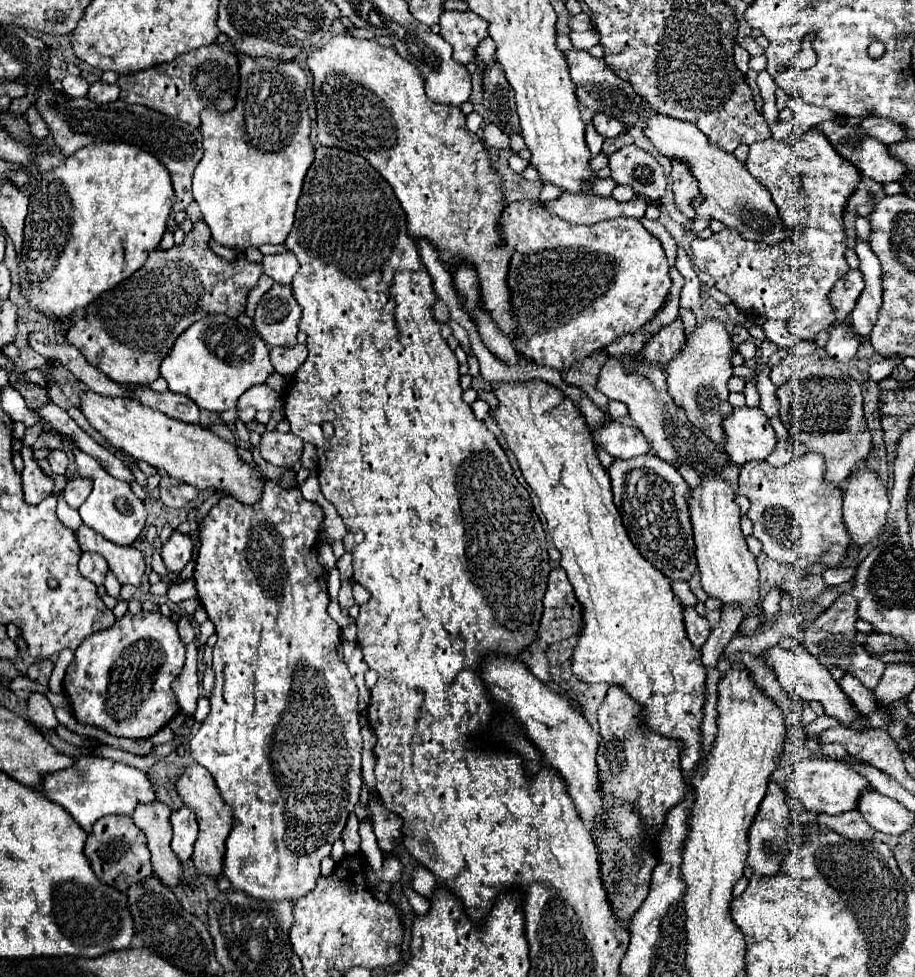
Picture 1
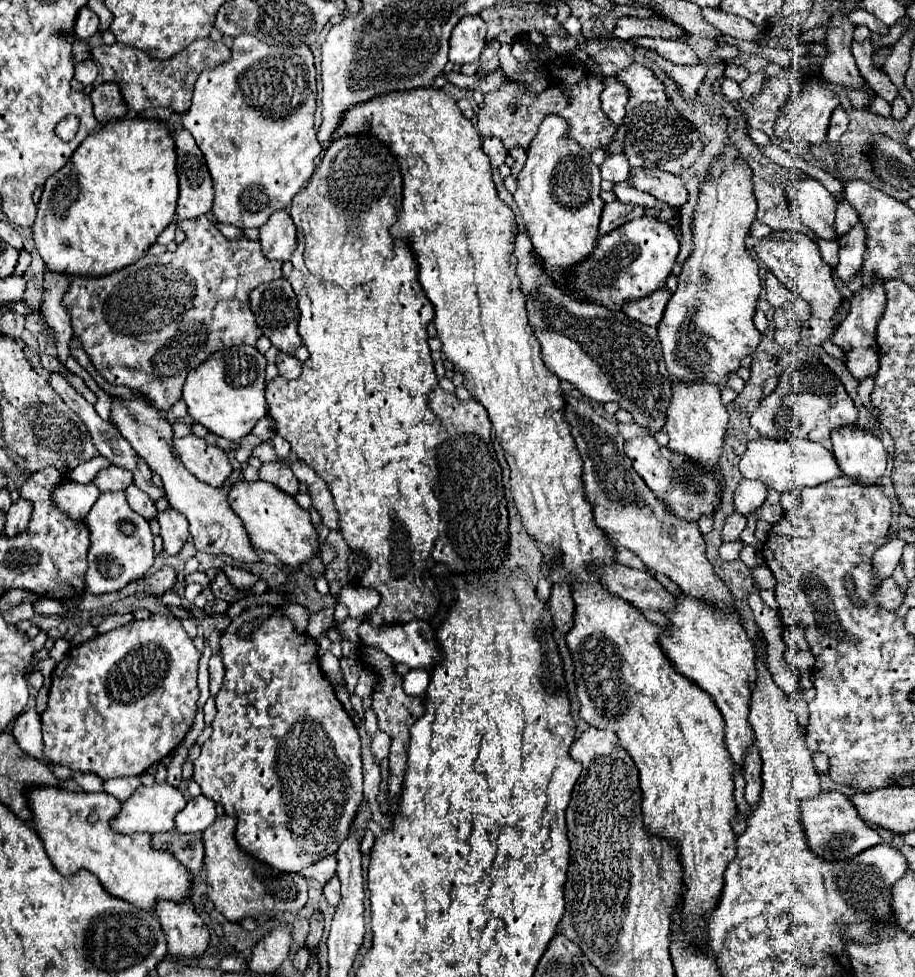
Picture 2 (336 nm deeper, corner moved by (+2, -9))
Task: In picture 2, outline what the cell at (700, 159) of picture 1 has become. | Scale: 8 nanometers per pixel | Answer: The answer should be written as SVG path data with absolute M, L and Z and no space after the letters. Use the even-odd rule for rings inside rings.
M777 231L763 237L761 243L755 247L755 253L773 271L773 275L781 283L785 283L793 293L801 295L805 301L811 303L813 317L805 323L805 327L801 331L801 343L805 347L817 347L823 341L827 341L831 337L833 329L837 327L833 323L833 315L835 315L835 309L841 305L841 295L833 283L833 269L823 261L819 247L811 237L807 237L803 233L795 233L785 241L775 241L773 239L775 235L777 235Z

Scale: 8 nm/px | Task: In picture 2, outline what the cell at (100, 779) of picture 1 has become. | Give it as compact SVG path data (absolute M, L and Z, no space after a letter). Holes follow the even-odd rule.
M155 783L151 787L137 787L129 799L125 799L121 803L121 811L117 813L117 817L111 819L111 827L117 833L137 833L137 831L145 831L145 833L155 833L155 831L171 831L173 829L173 819L175 815L185 807L185 797L181 795L181 791L173 785L165 783Z

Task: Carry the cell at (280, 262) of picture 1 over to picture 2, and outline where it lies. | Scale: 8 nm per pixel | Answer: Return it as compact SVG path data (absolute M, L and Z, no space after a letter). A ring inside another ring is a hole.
M275 211L269 221L261 227L261 249L267 259L289 261L297 249L295 223L287 211Z

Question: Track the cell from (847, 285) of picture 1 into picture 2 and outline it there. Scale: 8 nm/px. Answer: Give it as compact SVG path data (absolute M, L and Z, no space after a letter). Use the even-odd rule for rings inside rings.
M855 225L851 231L847 231L839 241L839 265L835 267L835 275L849 283L861 269L863 253L865 253L865 229L863 225Z

